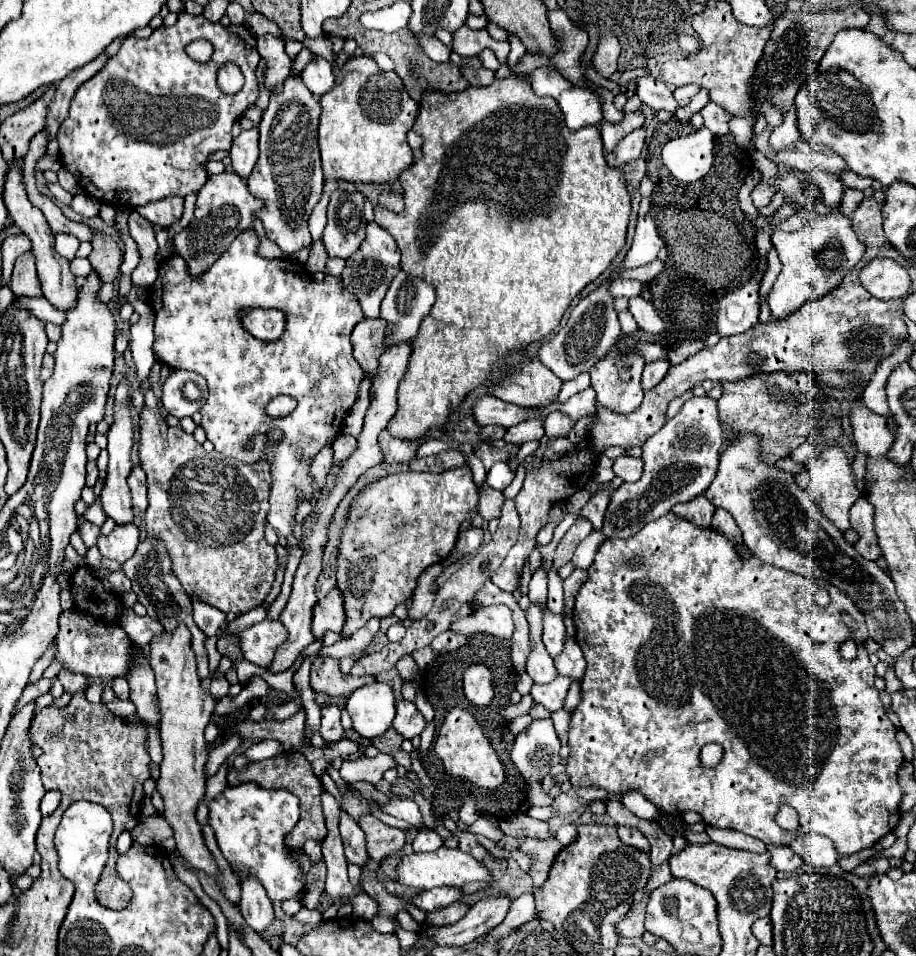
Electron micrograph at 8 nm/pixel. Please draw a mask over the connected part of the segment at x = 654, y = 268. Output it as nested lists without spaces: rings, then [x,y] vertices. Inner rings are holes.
[[[653,260],[645,266],[639,266],[639,268],[633,268],[633,270],[625,270],[619,278],[633,278],[633,280],[639,280],[643,284],[651,282],[659,272],[663,270],[663,262],[661,260]]]

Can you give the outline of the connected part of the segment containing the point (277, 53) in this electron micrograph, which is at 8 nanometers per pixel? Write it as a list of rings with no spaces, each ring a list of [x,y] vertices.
[[[271,34],[257,38],[257,52],[265,60],[265,88],[269,92],[279,92],[283,82],[291,76],[293,60],[285,54],[283,38],[275,38]]]

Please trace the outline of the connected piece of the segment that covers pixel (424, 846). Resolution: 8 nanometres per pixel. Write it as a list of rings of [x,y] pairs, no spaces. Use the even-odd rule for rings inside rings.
[[[435,830],[419,832],[413,840],[413,850],[415,852],[431,852],[431,850],[439,850],[441,846],[443,846],[443,838]]]

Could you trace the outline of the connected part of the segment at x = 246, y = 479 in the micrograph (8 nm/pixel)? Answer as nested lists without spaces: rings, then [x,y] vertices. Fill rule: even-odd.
[[[147,406],[139,414],[139,466],[147,474],[149,508],[145,512],[147,532],[161,536],[173,560],[173,570],[187,594],[197,594],[203,602],[219,608],[221,612],[245,614],[257,608],[275,582],[277,552],[267,544],[263,530],[269,512],[271,470],[265,460],[255,464],[239,464],[219,452],[205,452],[193,434],[185,434],[179,426],[171,428],[161,414]]]

